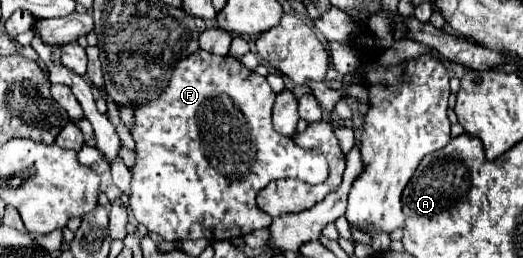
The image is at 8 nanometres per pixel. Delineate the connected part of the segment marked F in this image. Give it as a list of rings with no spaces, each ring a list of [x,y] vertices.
[[[197,50],[195,54],[183,58],[175,66],[167,88],[159,96],[151,98],[147,104],[137,106],[135,112],[133,112],[135,122],[133,122],[133,128],[131,128],[131,136],[135,140],[135,166],[131,168],[129,208],[131,208],[133,216],[137,218],[137,222],[139,224],[145,224],[149,232],[159,234],[167,242],[197,240],[197,238],[207,238],[211,242],[217,242],[217,240],[233,240],[233,238],[245,236],[245,234],[249,234],[253,230],[267,228],[271,224],[269,214],[265,214],[263,210],[259,210],[259,206],[255,202],[257,192],[261,188],[265,188],[269,182],[279,180],[279,178],[297,178],[297,180],[303,180],[307,184],[321,184],[321,182],[325,182],[327,176],[329,176],[329,164],[327,164],[323,152],[319,148],[313,148],[313,150],[299,148],[297,144],[293,144],[291,138],[281,136],[281,134],[275,132],[275,128],[271,124],[271,108],[273,108],[273,102],[275,102],[275,92],[271,90],[271,86],[267,84],[267,80],[263,76],[259,76],[257,72],[245,68],[237,58],[231,58],[231,56],[221,58],[221,56],[209,54],[205,50]]]

